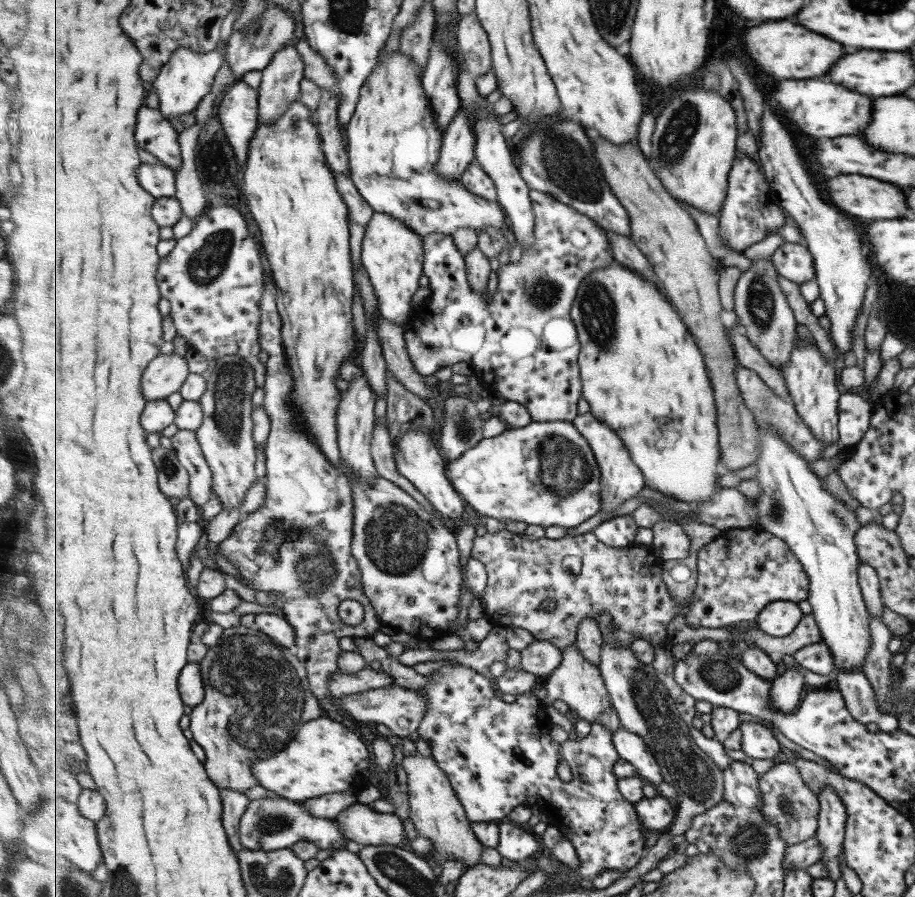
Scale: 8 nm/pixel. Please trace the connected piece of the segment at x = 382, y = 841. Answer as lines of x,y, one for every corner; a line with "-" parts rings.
355,803
336,816
340,830
347,839
367,846
404,846
405,826
396,813
383,814
373,807

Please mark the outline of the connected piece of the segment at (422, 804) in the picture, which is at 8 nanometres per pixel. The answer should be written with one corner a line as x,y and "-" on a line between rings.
417,752
403,758
404,770
408,775
410,798
410,820
413,822
418,836
427,838
433,845
427,858
436,867
439,874
443,871
445,861
461,861
466,868
481,865
485,846
477,838
463,803
453,789
449,776
437,765
436,760
425,758

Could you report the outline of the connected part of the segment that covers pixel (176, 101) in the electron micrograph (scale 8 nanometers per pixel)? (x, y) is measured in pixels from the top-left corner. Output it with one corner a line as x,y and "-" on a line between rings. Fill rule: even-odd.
192,48
179,49
153,82
154,90
159,90
160,111
164,117
167,119
174,114
180,116
195,111
200,102
211,92
215,76
219,74
223,62
226,62
226,55
217,50
203,53

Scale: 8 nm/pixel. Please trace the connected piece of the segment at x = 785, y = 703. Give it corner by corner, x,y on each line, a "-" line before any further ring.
800,664
787,667
786,671
772,682
770,700
773,707
787,714
799,709
805,690
805,670

